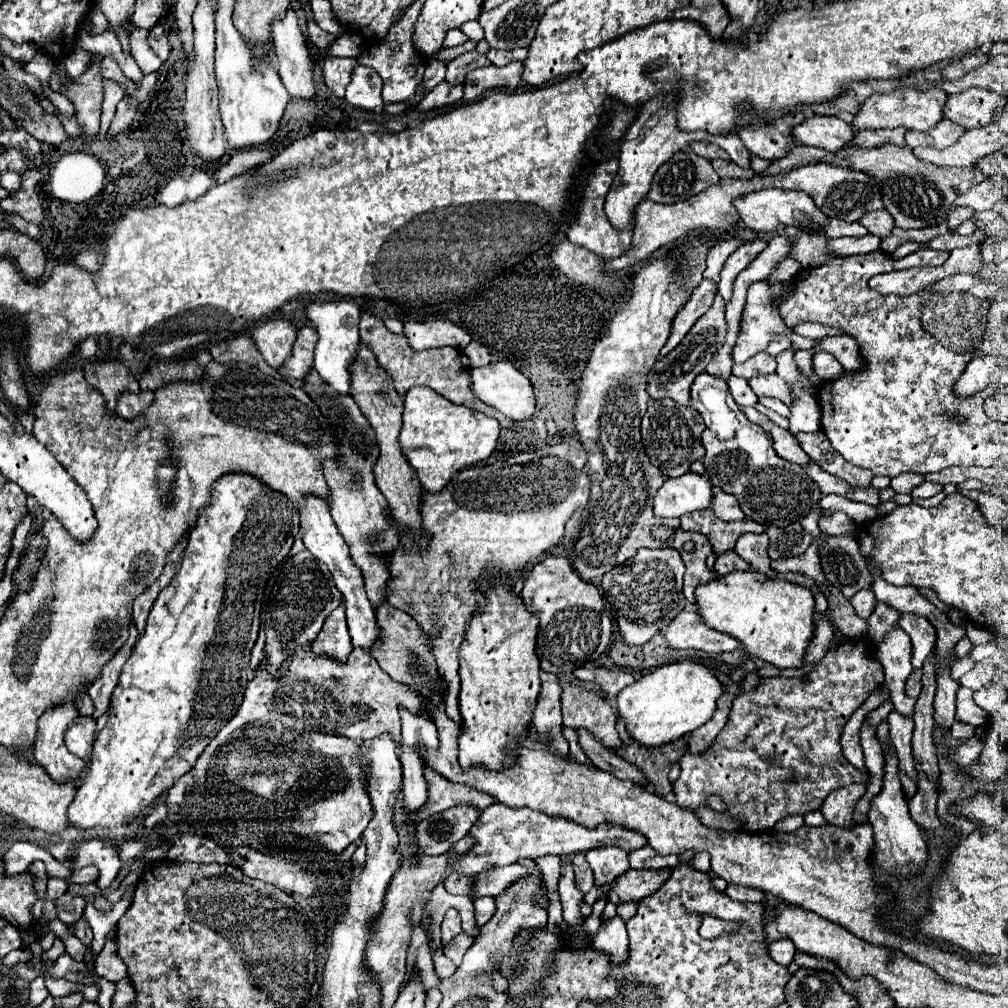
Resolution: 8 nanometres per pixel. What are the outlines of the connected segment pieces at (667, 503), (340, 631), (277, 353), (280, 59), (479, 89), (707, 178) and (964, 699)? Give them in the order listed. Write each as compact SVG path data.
M687 472L679 478L667 478L655 494L653 512L659 518L681 518L687 512L709 508L713 500L711 482L699 474Z
M341 604L337 610L333 610L327 616L327 620L311 648L313 648L313 654L317 654L317 656L325 654L341 664L347 662L347 656L353 650L353 646L351 646L347 622L345 622L345 604Z
M285 318L259 320L253 326L253 338L271 368L279 368L293 352L295 326Z
M289 10L281 22L273 24L273 40L277 70L287 92L293 98L313 100L317 96L313 82L313 60L293 10Z
M511 62L503 68L487 66L487 68L477 68L477 70L469 72L469 76L465 80L463 100L467 100L467 102L477 100L481 94L485 94L487 90L493 90L493 88L515 90L521 82L521 70L523 70L521 62Z
M685 146L655 172L647 198L653 202L671 204L677 200L687 200L717 182L719 176L711 162Z
M961 686L957 690L957 720L971 726L979 726L979 722L987 722L987 712L973 702L971 688Z

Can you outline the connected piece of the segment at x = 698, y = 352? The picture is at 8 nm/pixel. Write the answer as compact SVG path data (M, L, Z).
M717 294L713 306L695 322L695 326L687 332L687 336L681 340L681 344L677 348L673 348L673 352L669 352L669 356L657 360L655 366L649 370L649 374L647 374L647 392L649 392L649 396L653 400L671 398L677 404L687 406L689 404L689 388L691 388L695 376L699 376L705 370L705 366L709 364L709 360L717 352L717 348L723 346L725 334L727 334L725 302Z

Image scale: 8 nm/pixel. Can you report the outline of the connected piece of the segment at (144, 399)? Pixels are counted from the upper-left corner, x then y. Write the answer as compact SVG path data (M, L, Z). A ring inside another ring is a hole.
M141 390L139 394L133 394L133 392L121 392L119 400L117 400L117 408L115 412L125 418L125 420L131 420L131 418L137 418L139 412L143 412L147 406L151 406L153 402L153 392L151 390Z

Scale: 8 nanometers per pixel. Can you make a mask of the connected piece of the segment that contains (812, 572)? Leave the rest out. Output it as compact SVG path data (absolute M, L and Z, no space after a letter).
M821 534L817 540L813 540L811 548L807 548L801 556L785 558L785 560L773 560L771 562L773 572L777 572L777 576L783 576L787 572L799 572L799 574L805 574L819 584L827 584L827 580L821 572L821 560L819 560L819 552L817 552L817 546L821 546L823 538L827 538L827 536Z

